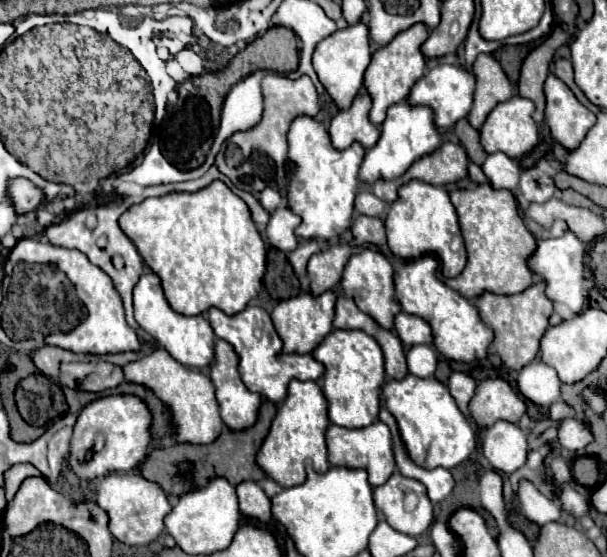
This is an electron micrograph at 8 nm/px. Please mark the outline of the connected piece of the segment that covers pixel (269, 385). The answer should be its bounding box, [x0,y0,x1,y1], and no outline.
[207,305,325,403]

